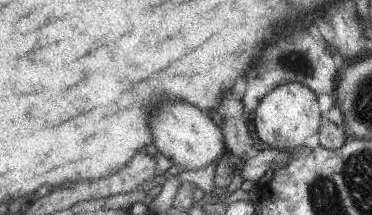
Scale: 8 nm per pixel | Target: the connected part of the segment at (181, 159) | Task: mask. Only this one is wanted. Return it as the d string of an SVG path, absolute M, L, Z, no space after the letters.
M170 100L160 106L154 106L150 114L152 134L154 135L154 146L162 156L166 156L174 165L174 170L200 170L220 158L224 154L224 141L222 131L208 116L208 112L200 110L190 103L180 100Z

